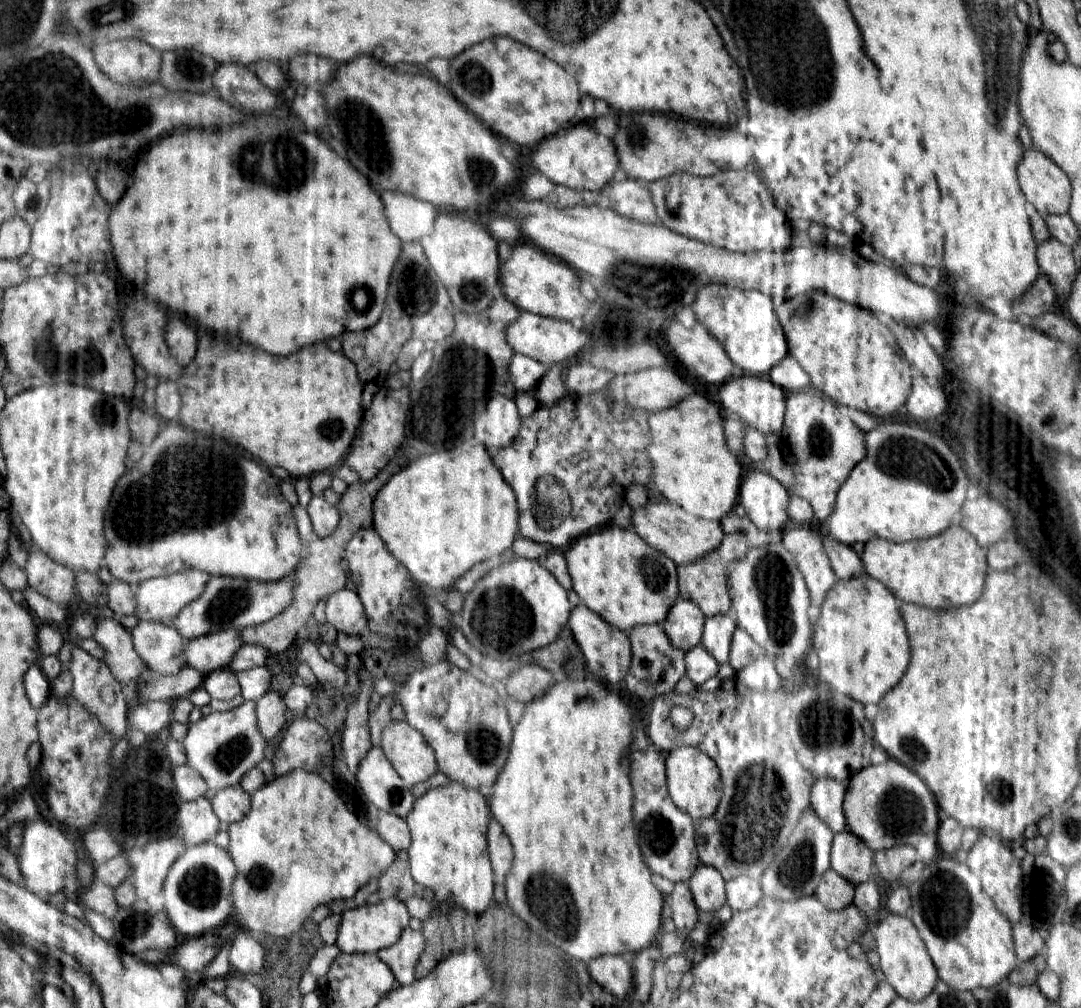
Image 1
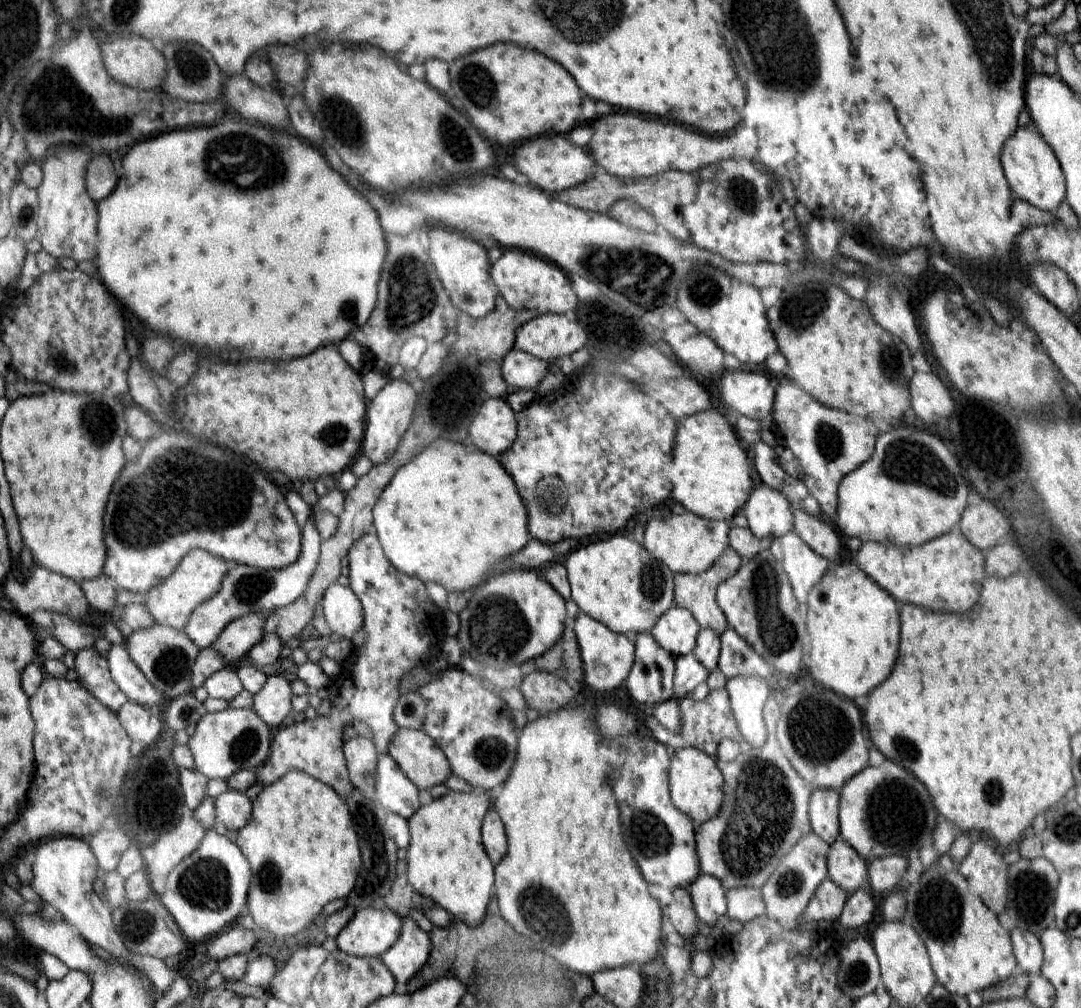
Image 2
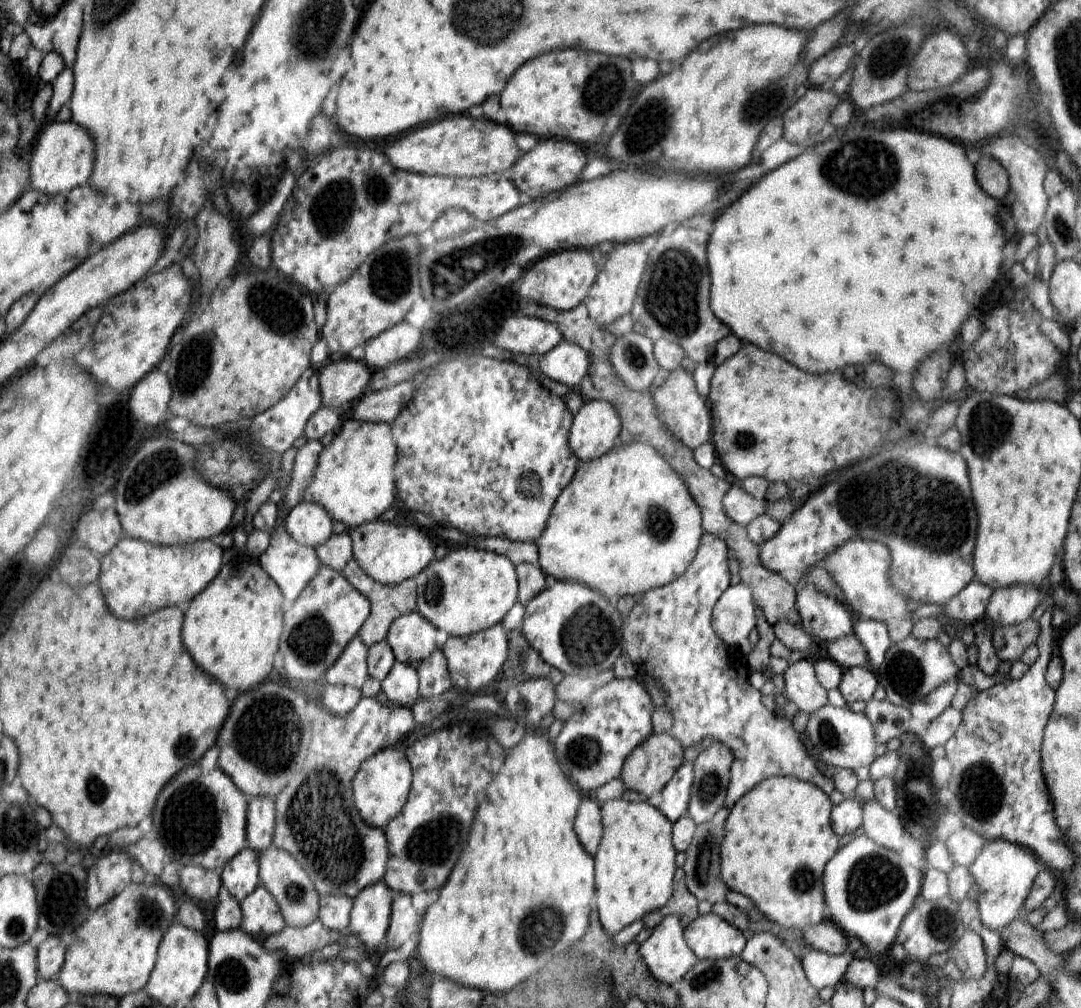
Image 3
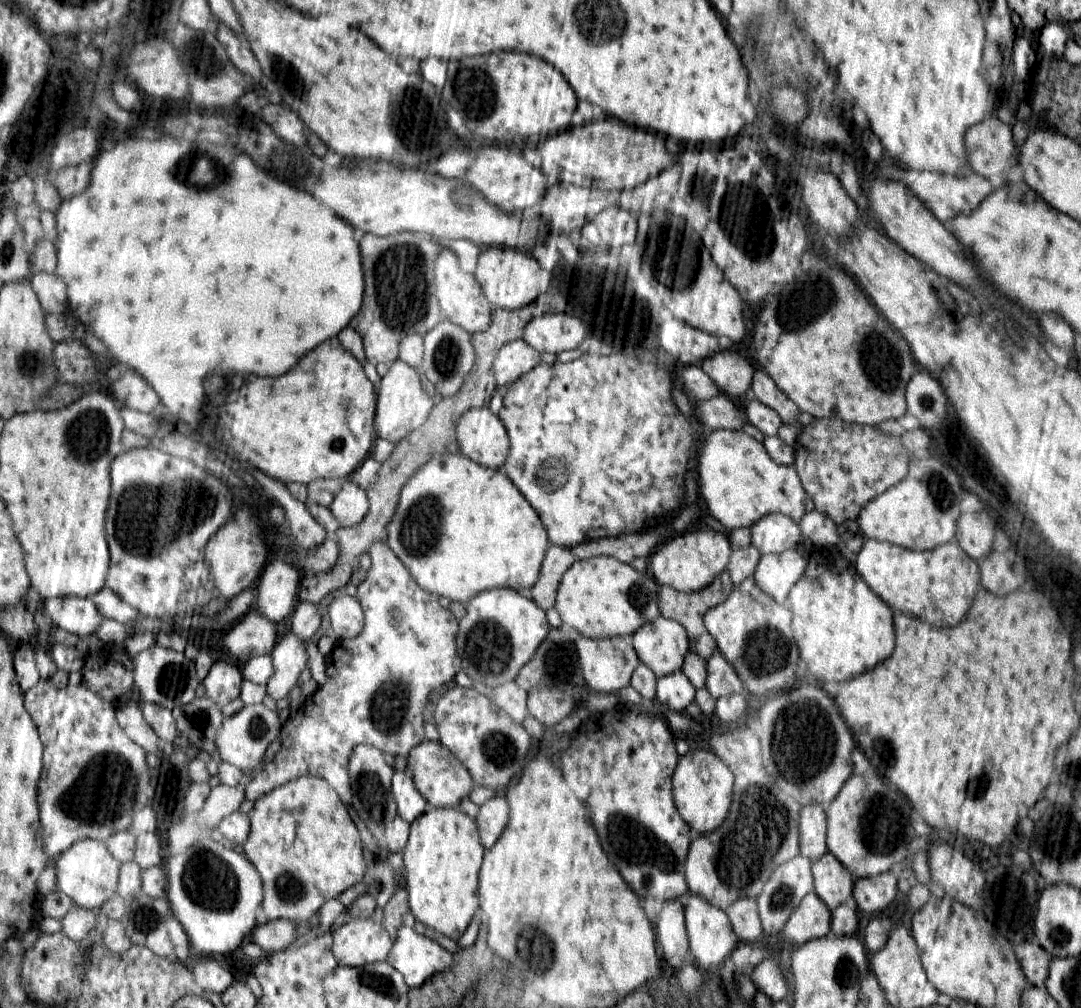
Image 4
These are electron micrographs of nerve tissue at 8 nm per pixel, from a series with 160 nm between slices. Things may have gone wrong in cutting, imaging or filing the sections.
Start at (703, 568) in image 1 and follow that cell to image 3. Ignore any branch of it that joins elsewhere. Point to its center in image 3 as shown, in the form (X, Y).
(386, 602)

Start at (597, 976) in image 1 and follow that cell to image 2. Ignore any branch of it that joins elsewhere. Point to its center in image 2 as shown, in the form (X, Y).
(624, 988)

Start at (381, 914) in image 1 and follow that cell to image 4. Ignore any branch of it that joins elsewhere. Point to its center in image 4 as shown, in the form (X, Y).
(361, 941)

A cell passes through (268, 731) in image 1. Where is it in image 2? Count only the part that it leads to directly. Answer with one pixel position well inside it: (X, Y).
(273, 704)

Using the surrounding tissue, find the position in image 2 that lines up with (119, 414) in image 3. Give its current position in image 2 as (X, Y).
(961, 414)

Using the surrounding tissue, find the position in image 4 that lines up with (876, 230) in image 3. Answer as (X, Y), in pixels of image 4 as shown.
(204, 230)

